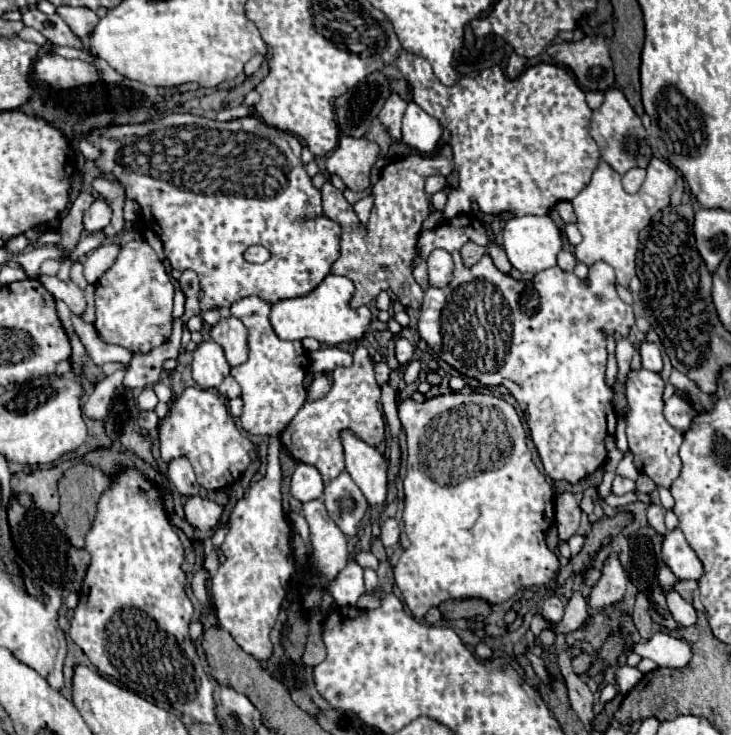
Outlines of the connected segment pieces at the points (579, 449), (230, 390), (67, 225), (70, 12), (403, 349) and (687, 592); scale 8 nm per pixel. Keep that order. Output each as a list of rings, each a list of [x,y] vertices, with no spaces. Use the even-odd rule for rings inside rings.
[[[473,215],[453,217],[447,223],[421,233],[421,263],[413,269],[415,281],[425,291],[419,315],[419,333],[427,345],[461,375],[475,377],[483,385],[499,385],[503,379],[511,379],[527,389],[533,401],[525,401],[523,411],[545,473],[553,481],[563,479],[579,483],[607,459],[607,413],[613,409],[613,391],[605,383],[607,337],[613,333],[623,333],[623,337],[629,335],[629,329],[635,323],[633,307],[619,299],[615,291],[615,273],[607,263],[595,263],[589,267],[589,285],[583,285],[575,273],[561,271],[559,267],[545,269],[531,281],[515,281],[501,273],[489,255],[483,255],[475,267],[465,267],[459,251],[467,241],[487,245],[485,227]],[[437,247],[449,251],[457,263],[457,277],[443,289],[431,287],[427,279],[427,257]]]
[[[231,375],[225,377],[225,381],[223,381],[217,389],[219,389],[219,393],[221,393],[223,397],[227,397],[227,399],[233,399],[233,397],[241,395],[241,387],[239,387],[239,383],[237,383]]]
[[[81,193],[75,203],[71,205],[71,209],[67,211],[67,215],[61,219],[61,233],[63,233],[63,239],[59,241],[59,247],[65,251],[65,255],[77,245],[79,237],[81,237],[81,231],[83,231],[83,223],[81,223],[81,217],[83,217],[83,211],[87,207],[91,207],[91,203],[95,201],[95,197],[91,193]]]
[[[65,7],[65,21],[75,31],[75,35],[83,39],[95,29],[95,25],[99,23],[99,17],[95,11],[87,7]]]
[[[399,337],[399,339],[397,339],[397,349],[395,349],[395,353],[397,353],[399,365],[407,365],[407,363],[411,361],[411,357],[413,357],[413,345],[409,343],[409,339]]]
[[[680,580],[675,583],[675,591],[683,597],[683,599],[691,599],[691,595],[693,595],[693,591],[698,588],[697,581],[695,580]]]

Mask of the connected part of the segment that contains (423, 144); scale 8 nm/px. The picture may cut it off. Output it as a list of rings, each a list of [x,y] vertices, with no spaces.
[[[411,101],[403,115],[403,141],[421,153],[433,153],[439,145],[439,137],[439,121],[421,111],[421,107]]]

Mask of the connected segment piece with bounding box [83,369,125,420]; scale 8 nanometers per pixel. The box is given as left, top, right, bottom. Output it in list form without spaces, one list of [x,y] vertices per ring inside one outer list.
[[[119,369],[113,375],[99,381],[95,385],[95,391],[91,393],[91,397],[87,399],[87,403],[83,405],[83,413],[87,417],[95,420],[105,420],[108,413],[113,393],[122,386],[125,375],[124,369]]]

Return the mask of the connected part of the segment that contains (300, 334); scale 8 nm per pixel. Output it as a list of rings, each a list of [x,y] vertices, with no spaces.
[[[327,275],[321,285],[311,291],[311,295],[305,295],[303,299],[283,299],[279,303],[271,305],[271,325],[277,333],[279,339],[305,339],[313,337],[325,345],[341,345],[341,343],[351,343],[351,341],[363,341],[365,333],[369,331],[371,325],[371,311],[367,307],[357,307],[353,309],[349,305],[351,297],[355,293],[355,287],[351,279],[341,277],[341,275]]]

